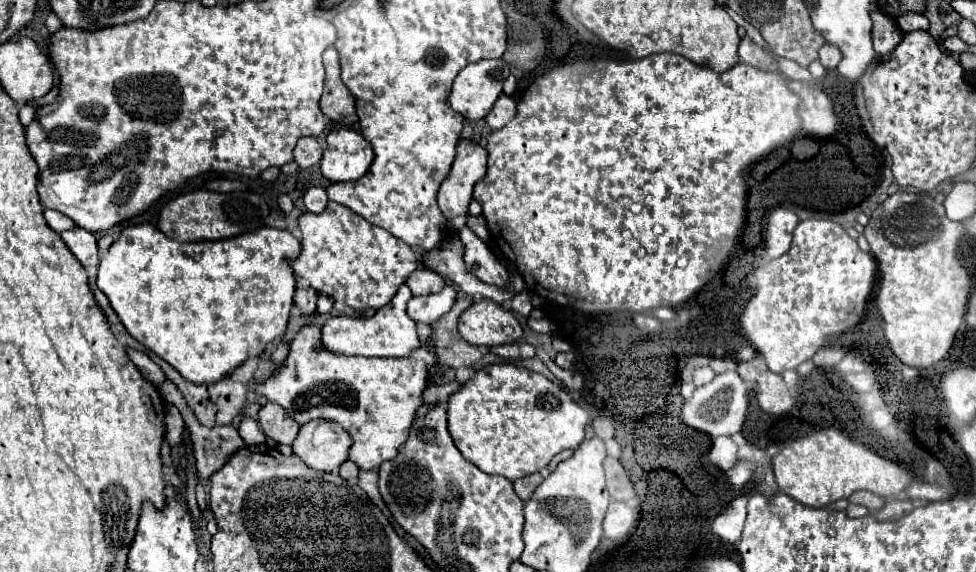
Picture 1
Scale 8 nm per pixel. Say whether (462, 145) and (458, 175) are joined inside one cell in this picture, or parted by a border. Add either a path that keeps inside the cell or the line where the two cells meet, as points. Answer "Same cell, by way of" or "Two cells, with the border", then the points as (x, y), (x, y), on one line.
Same cell, by way of (459, 160)

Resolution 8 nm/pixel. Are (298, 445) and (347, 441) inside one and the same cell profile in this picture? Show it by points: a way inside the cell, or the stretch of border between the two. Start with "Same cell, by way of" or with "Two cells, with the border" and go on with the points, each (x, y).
Same cell, by way of (306, 450)

